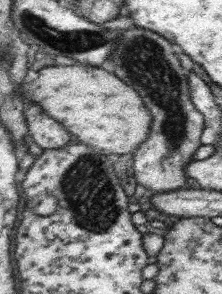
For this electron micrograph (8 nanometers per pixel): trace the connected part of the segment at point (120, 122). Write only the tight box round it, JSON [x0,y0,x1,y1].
[24,63,152,157]

